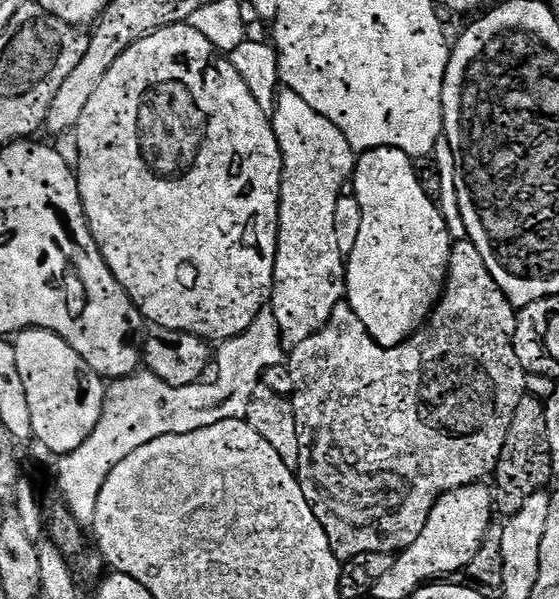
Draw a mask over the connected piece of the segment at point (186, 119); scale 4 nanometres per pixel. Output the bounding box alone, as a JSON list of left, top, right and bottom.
[74,22,283,342]

